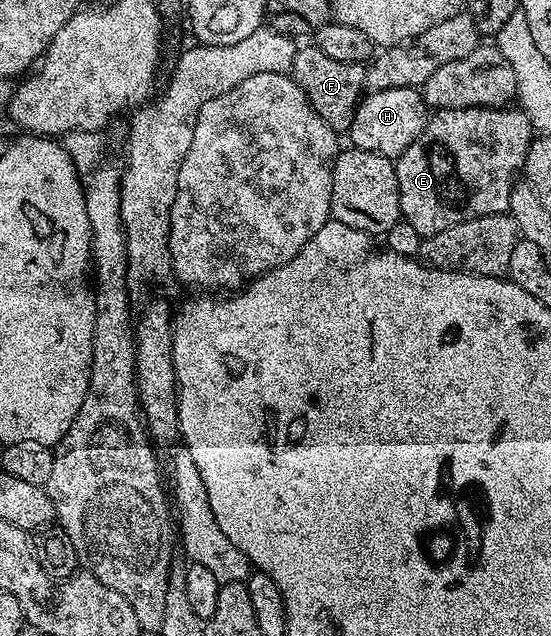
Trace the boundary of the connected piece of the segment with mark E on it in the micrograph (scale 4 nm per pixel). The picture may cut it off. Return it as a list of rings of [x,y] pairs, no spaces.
[[[517,106],[501,108],[441,108],[428,119],[425,130],[395,160],[399,211],[423,237],[432,236],[457,222],[489,214],[510,213],[511,189],[517,183],[533,139],[529,118]]]

